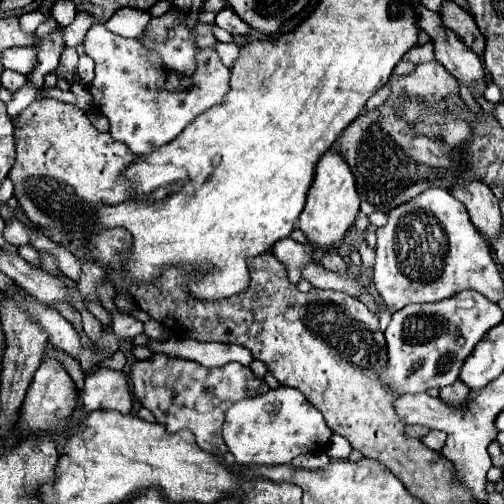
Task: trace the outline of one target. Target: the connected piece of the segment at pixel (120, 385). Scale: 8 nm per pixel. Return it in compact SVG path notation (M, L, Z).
M99 368L93 374L87 374L83 388L83 410L117 410L129 414L131 410L131 390L127 378L109 368Z

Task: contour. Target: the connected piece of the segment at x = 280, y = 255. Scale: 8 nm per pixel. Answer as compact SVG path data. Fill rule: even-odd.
M285 238L273 246L273 256L285 264L285 268L289 272L289 280L293 284L297 284L301 280L301 268L309 260L313 260L313 246L299 244L291 238Z

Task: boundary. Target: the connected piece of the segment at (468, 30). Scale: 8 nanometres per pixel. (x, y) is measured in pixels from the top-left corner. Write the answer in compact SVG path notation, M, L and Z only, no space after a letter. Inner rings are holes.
M447 2L441 10L441 20L443 20L445 28L455 32L461 38L461 42L467 44L467 48L473 48L473 52L477 52L477 56L483 56L485 38L479 32L473 18L463 8L459 8L455 2Z

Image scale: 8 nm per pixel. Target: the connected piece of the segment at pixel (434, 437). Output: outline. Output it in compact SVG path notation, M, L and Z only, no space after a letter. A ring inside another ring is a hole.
M431 430L427 436L421 438L421 442L423 442L427 448L439 452L439 450L445 446L445 438L447 438L445 432L441 432L441 430Z

